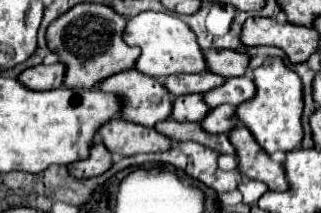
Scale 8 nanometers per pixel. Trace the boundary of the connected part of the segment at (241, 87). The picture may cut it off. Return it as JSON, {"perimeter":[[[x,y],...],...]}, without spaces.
{"perimeter":[[[246,75],[234,79],[230,77],[222,85],[218,85],[218,89],[210,89],[210,93],[202,93],[202,99],[206,101],[206,105],[210,105],[210,109],[222,103],[240,105],[250,97],[254,97],[254,81]]]}

